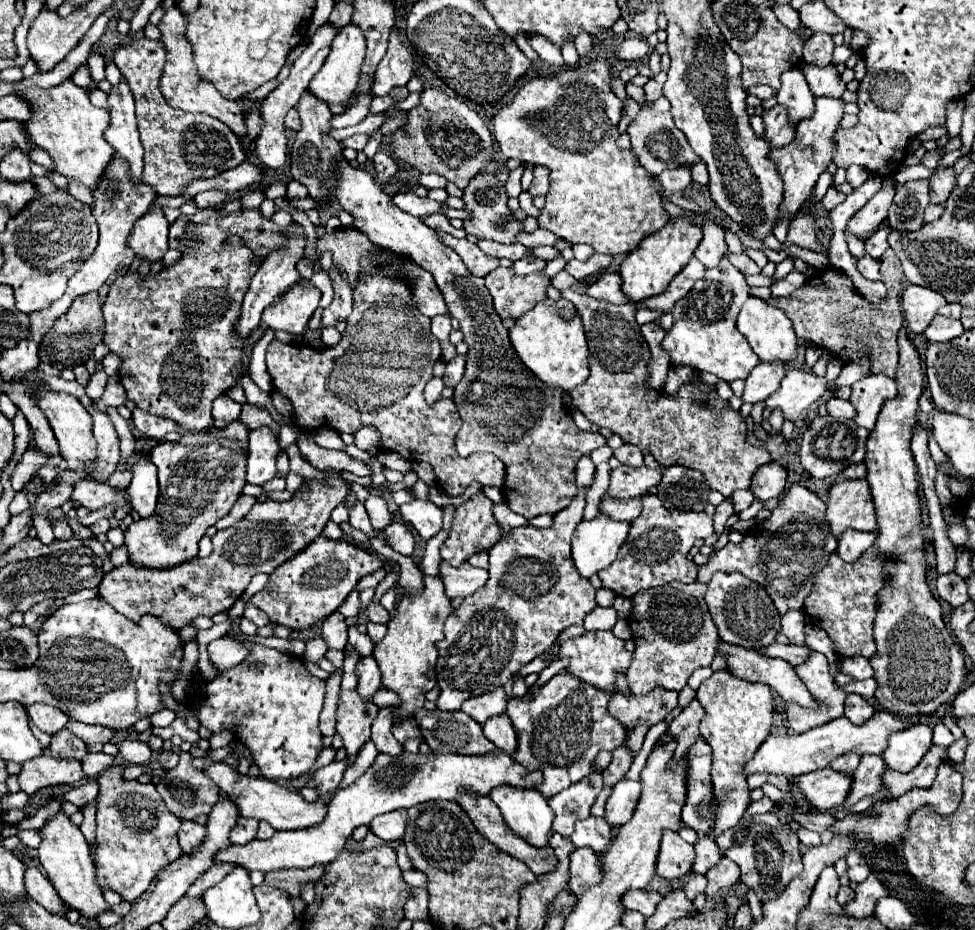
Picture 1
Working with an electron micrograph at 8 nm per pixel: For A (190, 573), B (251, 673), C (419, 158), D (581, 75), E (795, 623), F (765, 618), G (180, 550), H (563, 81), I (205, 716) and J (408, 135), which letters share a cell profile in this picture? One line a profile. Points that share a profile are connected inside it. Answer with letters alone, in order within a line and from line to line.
A
B I
C J
D H
E
F
G

